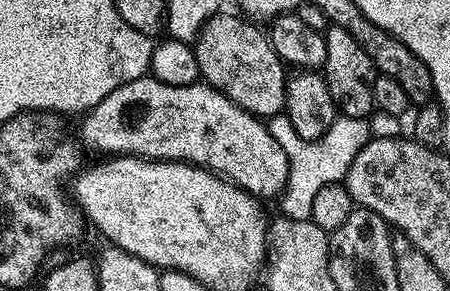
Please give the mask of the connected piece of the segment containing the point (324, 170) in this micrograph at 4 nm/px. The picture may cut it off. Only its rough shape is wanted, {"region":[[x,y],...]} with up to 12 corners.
{"region":[[286,114],[269,127],[291,167],[281,212],[311,219],[316,195],[346,181],[372,139],[366,119],[336,115],[317,141]]}

